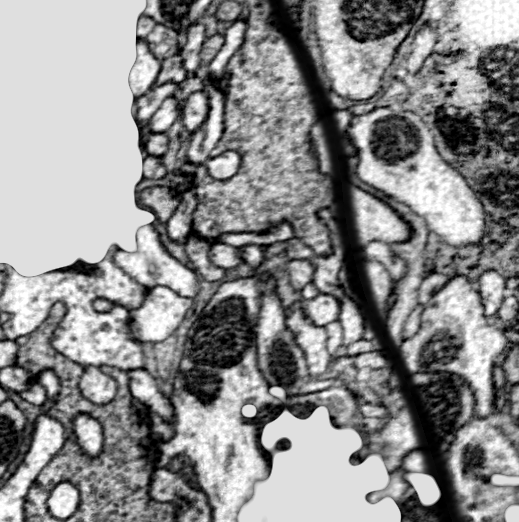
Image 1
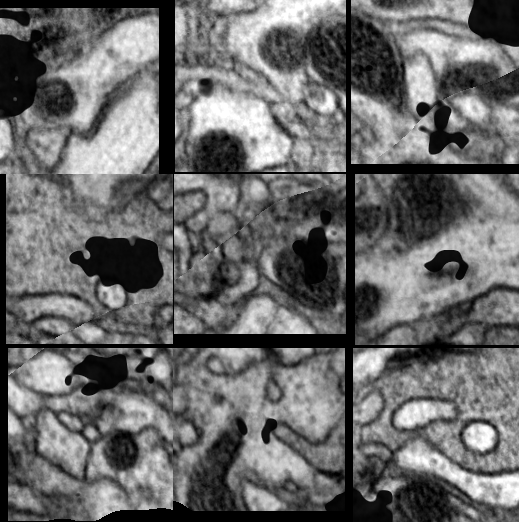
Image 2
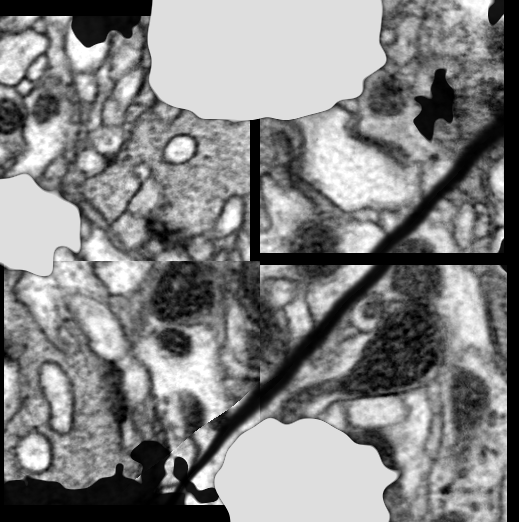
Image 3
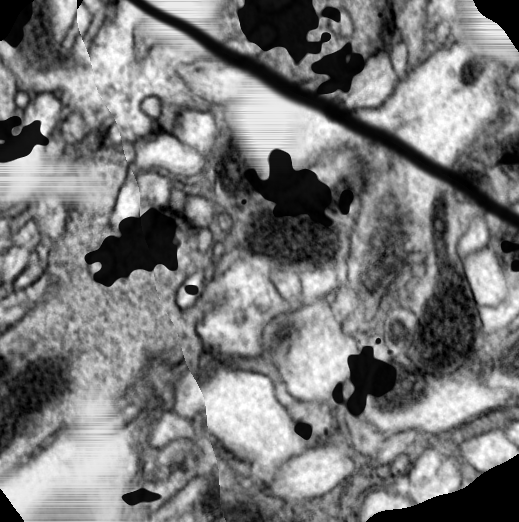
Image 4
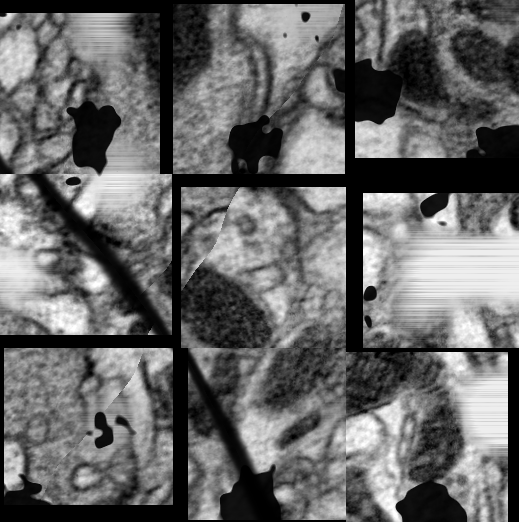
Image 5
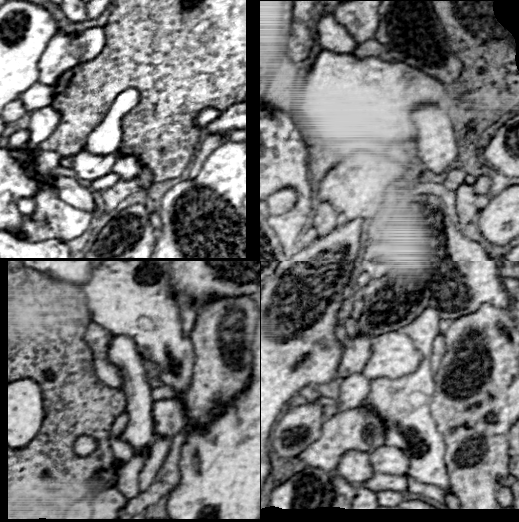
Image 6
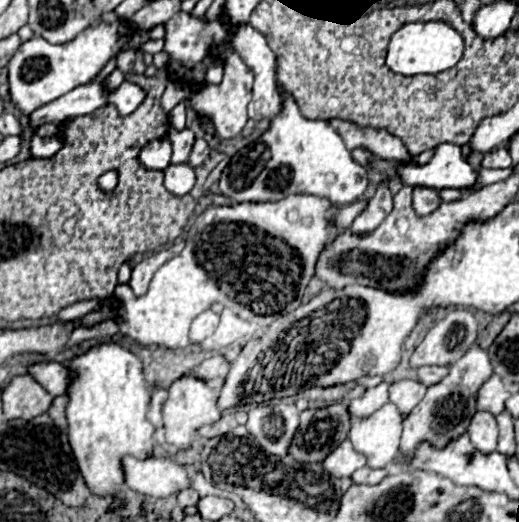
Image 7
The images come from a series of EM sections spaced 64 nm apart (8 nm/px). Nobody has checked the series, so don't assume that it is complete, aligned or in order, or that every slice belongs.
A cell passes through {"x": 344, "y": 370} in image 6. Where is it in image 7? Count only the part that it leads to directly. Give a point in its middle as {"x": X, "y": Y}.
{"x": 373, "y": 398}

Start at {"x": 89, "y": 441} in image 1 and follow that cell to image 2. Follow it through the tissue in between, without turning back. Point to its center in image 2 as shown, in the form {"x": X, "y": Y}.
{"x": 412, "y": 414}

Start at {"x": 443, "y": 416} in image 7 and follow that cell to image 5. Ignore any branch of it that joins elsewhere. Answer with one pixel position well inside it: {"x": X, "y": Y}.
{"x": 335, "y": 508}

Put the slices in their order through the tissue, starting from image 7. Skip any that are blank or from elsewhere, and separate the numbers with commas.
7, 6, 5, 4, 3, 2, 1

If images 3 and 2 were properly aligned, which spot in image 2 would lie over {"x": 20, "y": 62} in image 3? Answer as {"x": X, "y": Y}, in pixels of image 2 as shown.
{"x": 65, "y": 436}

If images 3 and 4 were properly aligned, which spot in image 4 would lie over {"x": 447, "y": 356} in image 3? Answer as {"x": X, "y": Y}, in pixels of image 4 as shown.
{"x": 474, "y": 365}

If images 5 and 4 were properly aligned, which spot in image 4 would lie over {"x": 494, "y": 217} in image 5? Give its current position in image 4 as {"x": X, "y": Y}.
{"x": 368, "y": 503}

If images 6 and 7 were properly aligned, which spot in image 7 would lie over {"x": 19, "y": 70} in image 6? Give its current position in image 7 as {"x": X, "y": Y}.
{"x": 81, "y": 70}

